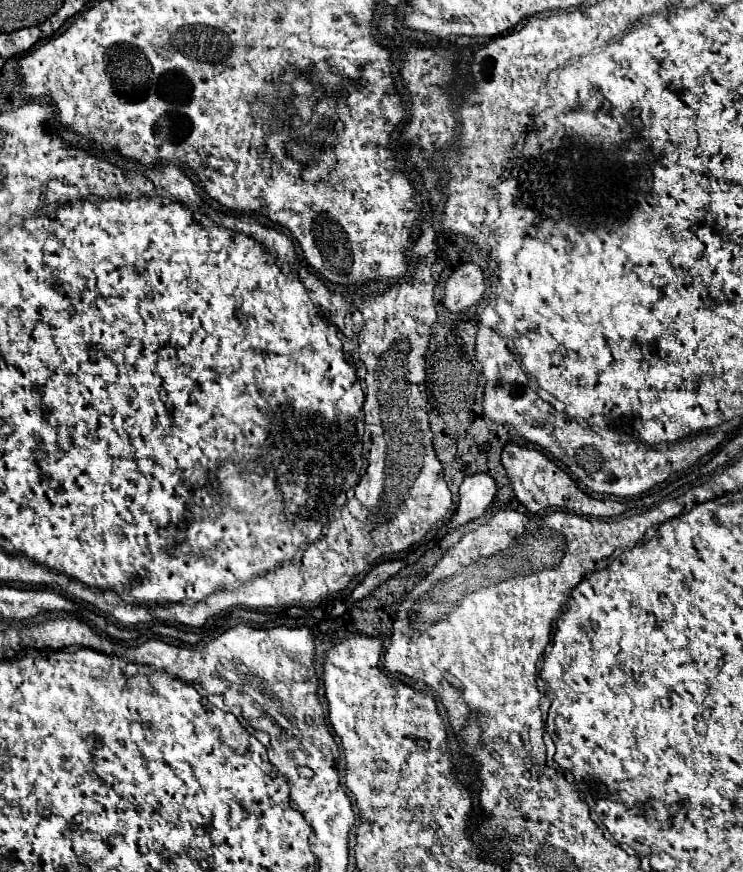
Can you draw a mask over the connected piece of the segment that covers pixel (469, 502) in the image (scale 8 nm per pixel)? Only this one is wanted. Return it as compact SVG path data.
M469 475L459 487L459 507L455 513L455 521L459 525L469 523L479 517L497 493L497 485L489 475Z

